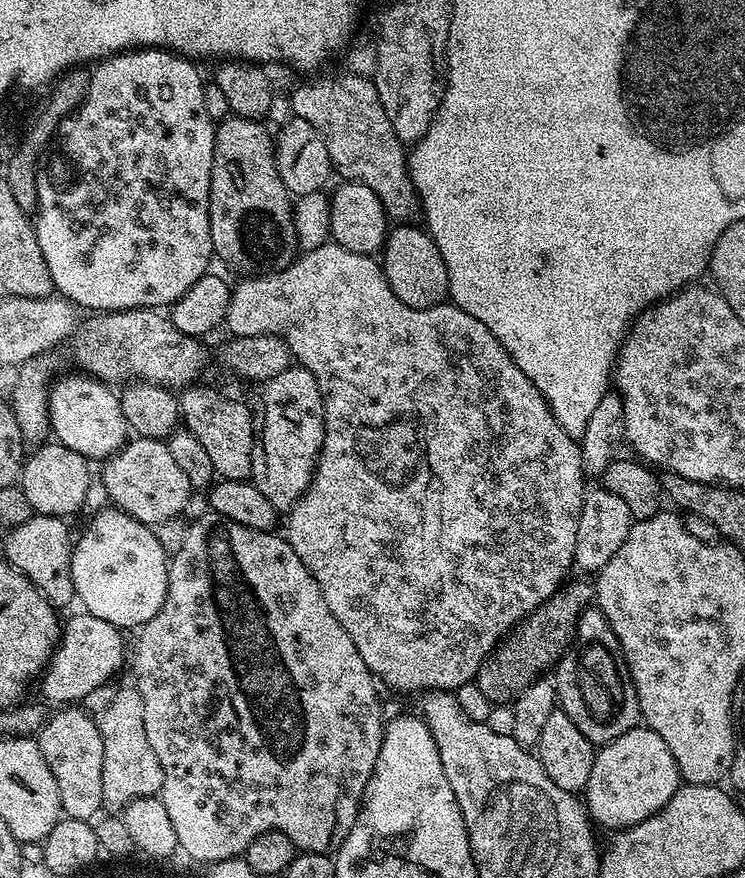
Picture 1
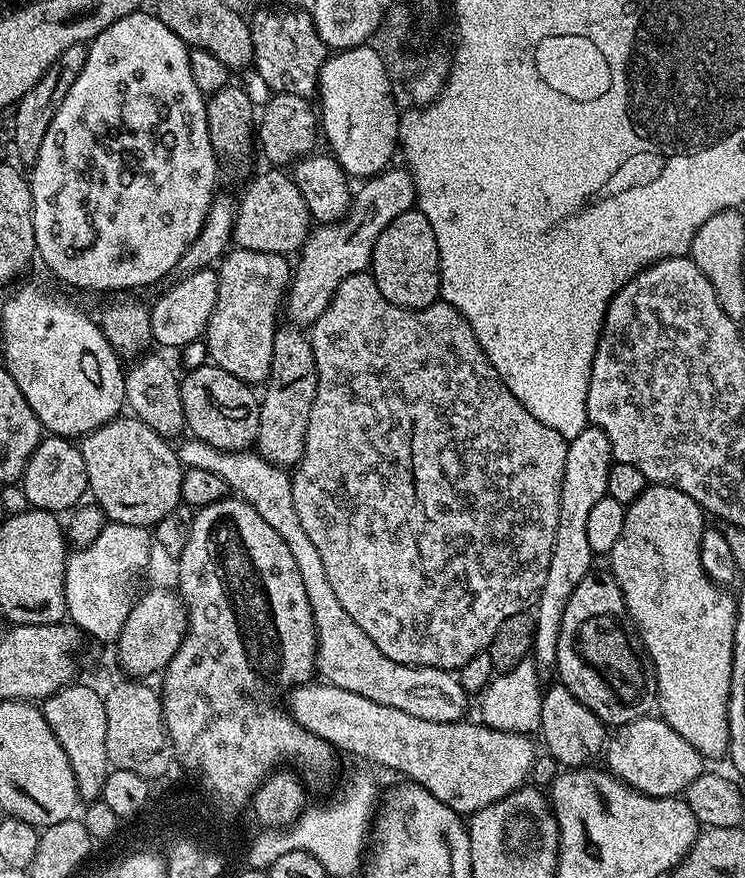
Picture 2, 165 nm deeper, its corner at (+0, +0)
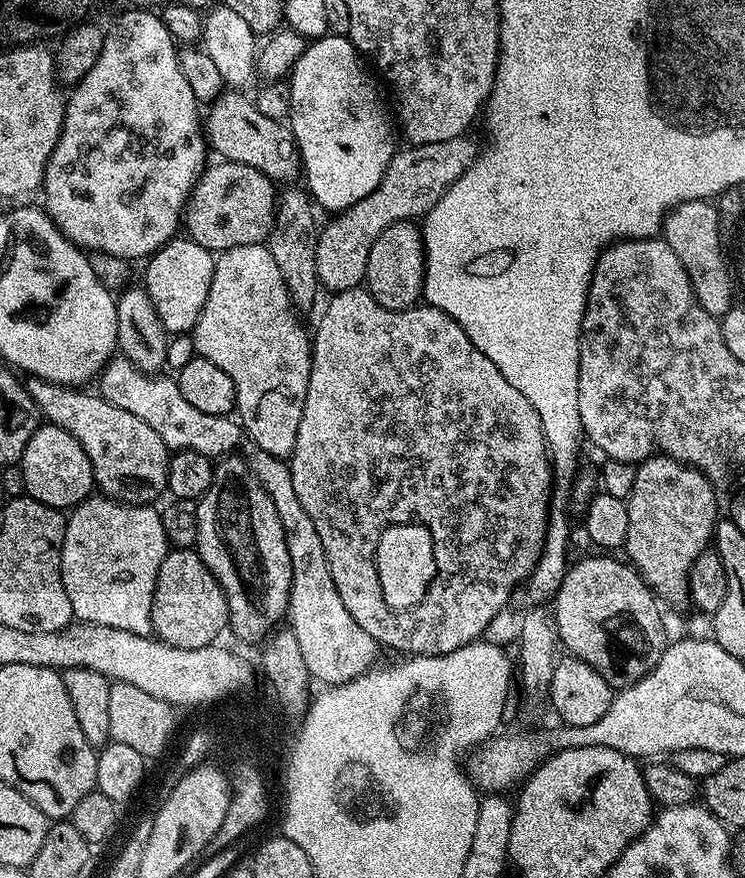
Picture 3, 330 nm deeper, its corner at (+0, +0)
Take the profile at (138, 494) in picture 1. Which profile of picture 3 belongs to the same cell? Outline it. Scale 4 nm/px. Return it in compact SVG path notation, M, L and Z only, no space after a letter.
M36 377L25 379L25 388L39 410L41 417L49 424L56 425L66 434L74 434L78 438L78 446L86 450L86 458L90 458L92 479L95 487L107 499L119 500L122 504L151 505L160 495L165 495L168 486L168 457L170 450L162 438L151 426L146 426L142 418L134 418L130 410L122 410L110 402L106 402L98 394L92 396L88 390L73 390L65 384L50 383L48 380Z

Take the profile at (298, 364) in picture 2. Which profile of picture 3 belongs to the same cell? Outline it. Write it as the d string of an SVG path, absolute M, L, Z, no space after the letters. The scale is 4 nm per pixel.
M284 186L279 189L274 226L270 230L266 246L270 254L274 254L274 262L278 262L278 270L286 282L293 305L303 310L315 306L316 291L321 291L322 285L316 265L317 209L314 207L312 196L303 187L300 187L301 189L296 187L300 186Z

